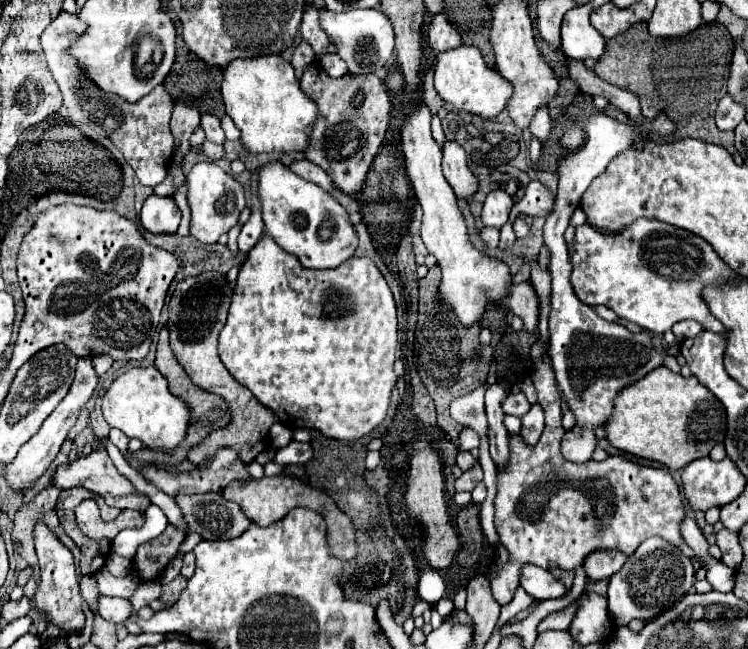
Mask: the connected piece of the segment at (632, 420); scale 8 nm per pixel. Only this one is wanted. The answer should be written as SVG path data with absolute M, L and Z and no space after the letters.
M662 367L618 391L604 431L612 447L642 459L658 461L670 471L678 471L690 461L706 457L716 443L724 441L726 411L696 377L682 377Z

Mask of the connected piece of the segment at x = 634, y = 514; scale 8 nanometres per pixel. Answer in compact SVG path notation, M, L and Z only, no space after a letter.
M538 363L534 373L532 373L532 383L536 387L536 403L544 409L544 415L546 415L546 427L544 427L544 433L540 437L540 441L536 443L536 447L530 447L530 445L524 445L524 441L518 437L518 435L510 435L510 469L504 469L502 473L498 473L498 495L496 495L496 501L494 501L494 507L496 507L496 519L494 519L494 525L496 525L496 531L498 535L502 537L502 545L508 549L510 553L510 559L500 565L496 569L496 575L490 579L490 585L492 585L492 595L494 599L500 603L500 605L506 605L512 601L514 597L514 583L520 579L518 573L522 569L522 565L538 565L542 569L564 569L564 571L572 571L576 569L578 565L584 563L586 555L594 549L618 549L626 555L634 553L634 549L646 539L646 537L652 537L652 535L660 535L664 537L666 541L674 543L674 545L680 545L680 551L691 559L696 559L696 555L693 550L686 545L685 541L682 541L682 535L680 535L680 521L682 521L682 513L686 513L684 509L684 503L682 503L682 497L680 497L680 491L678 491L678 485L674 481L674 477L666 471L666 469L656 469L656 467L646 467L646 465L638 465L638 463L632 463L620 455L614 455L614 457L608 457L604 461L588 461L584 465L576 465L576 463L570 463L562 457L562 451L560 451L560 439L564 435L564 429L562 429L562 411L560 411L560 395L558 395L558 387L556 387L556 381L554 381L554 369L552 365L548 363Z

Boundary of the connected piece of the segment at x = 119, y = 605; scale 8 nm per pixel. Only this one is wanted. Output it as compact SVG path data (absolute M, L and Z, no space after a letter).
M100 595L98 597L98 613L102 619L106 619L110 623L122 623L124 619L128 619L132 615L130 613L130 601Z

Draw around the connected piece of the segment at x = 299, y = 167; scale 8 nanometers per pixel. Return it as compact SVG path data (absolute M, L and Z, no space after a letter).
M308 159L292 161L292 163L288 165L288 169L292 169L298 177L302 177L302 179L306 179L306 181L314 181L314 183L322 185L326 191L332 191L332 187L334 187L330 175L328 175L326 171L322 171L318 165L314 165L312 161L308 161Z

